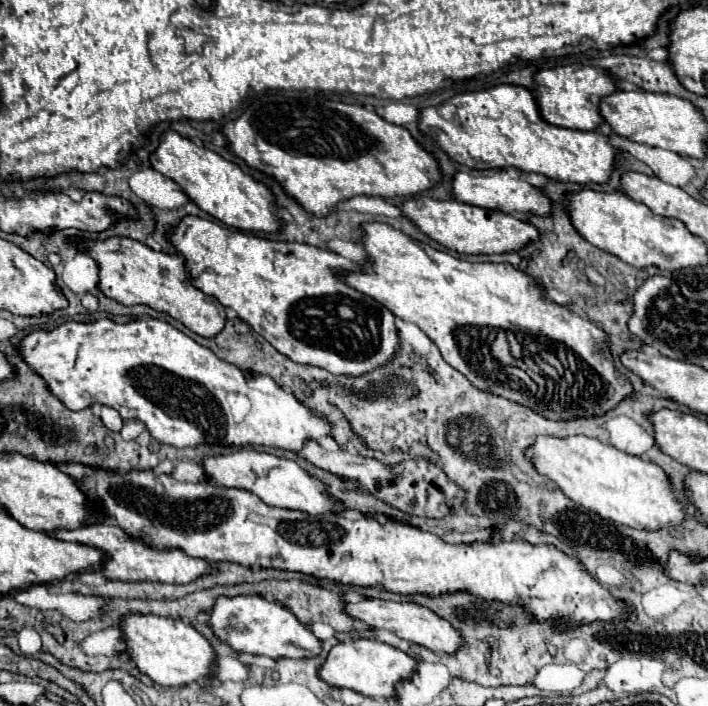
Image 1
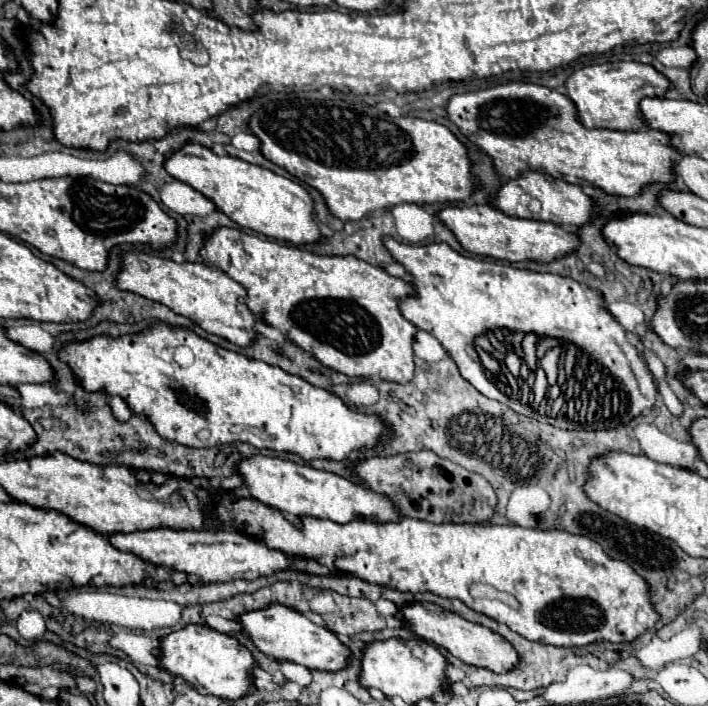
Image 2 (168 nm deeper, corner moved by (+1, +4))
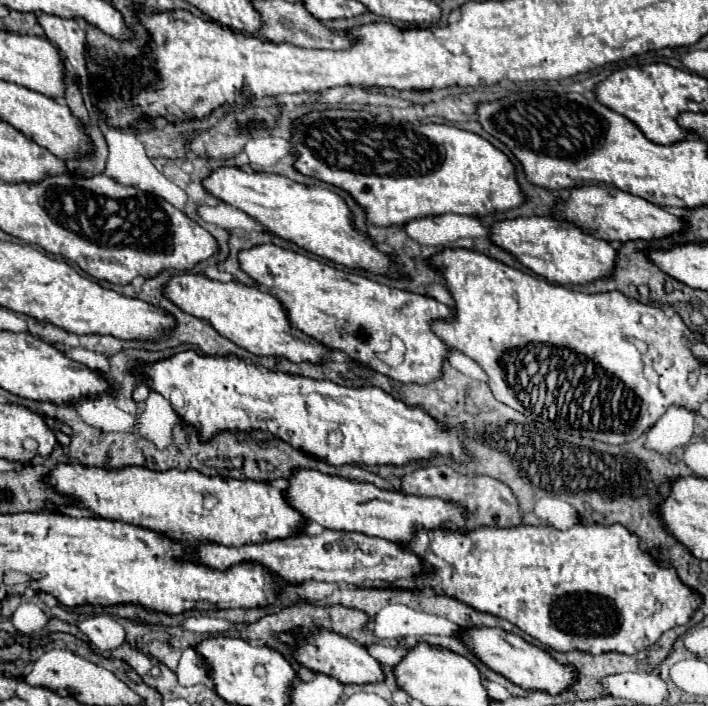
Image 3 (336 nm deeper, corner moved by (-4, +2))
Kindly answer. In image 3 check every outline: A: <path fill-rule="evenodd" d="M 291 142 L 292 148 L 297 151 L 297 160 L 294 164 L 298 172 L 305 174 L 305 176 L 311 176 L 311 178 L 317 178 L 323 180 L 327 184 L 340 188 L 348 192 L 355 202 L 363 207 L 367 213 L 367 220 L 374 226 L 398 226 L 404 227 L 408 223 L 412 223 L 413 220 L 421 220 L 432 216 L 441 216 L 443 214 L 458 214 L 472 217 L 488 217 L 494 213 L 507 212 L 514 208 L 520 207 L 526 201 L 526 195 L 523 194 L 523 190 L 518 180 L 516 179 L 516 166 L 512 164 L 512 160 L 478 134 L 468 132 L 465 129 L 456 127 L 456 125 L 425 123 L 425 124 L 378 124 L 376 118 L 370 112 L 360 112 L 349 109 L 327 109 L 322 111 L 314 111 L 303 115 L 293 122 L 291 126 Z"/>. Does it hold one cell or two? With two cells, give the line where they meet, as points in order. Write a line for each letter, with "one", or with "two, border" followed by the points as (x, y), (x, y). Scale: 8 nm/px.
A: one

